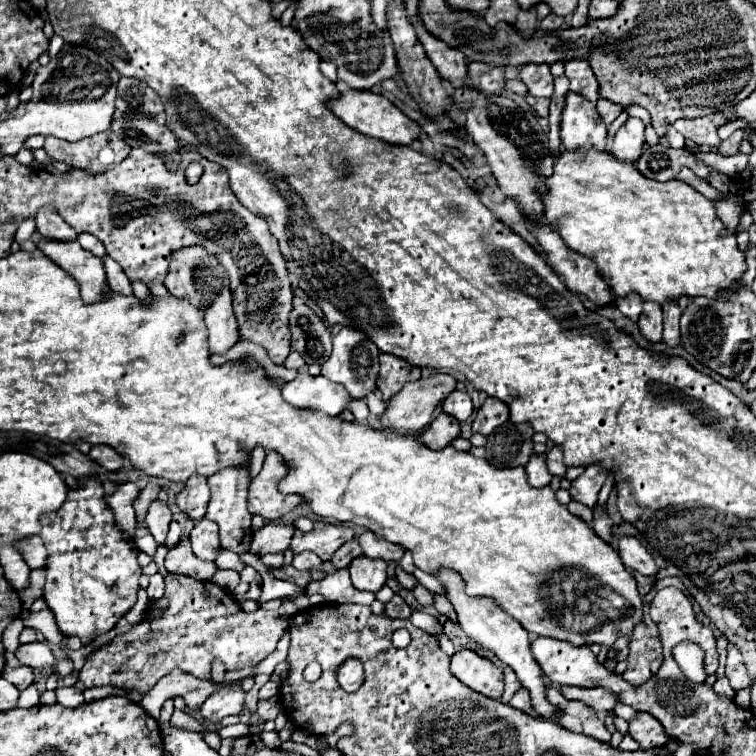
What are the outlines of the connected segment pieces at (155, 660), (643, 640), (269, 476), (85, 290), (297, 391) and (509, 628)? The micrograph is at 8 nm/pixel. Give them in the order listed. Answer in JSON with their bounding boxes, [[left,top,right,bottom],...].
[[79,573,289,693],[625,577,683,685],[247,453,301,521],[37,241,107,303],[283,371,353,415],[435,569,559,721]]

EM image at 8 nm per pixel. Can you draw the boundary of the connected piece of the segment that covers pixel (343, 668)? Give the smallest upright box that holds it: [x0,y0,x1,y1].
[337,657,365,691]

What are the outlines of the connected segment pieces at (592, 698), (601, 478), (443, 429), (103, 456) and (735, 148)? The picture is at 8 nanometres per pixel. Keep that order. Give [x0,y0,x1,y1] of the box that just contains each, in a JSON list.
[[559,687,617,711],[571,465,607,507],[421,413,461,449],[89,445,123,471],[719,129,743,155]]

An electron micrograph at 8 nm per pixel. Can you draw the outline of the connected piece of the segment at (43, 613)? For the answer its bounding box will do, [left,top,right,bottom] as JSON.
[21,608,63,645]

